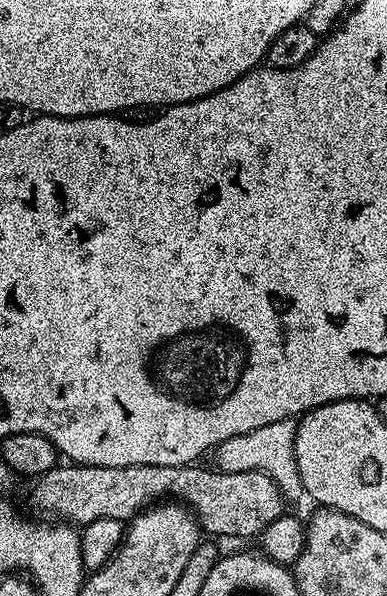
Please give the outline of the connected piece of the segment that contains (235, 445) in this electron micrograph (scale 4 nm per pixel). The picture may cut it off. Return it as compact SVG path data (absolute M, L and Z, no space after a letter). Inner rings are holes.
M290 419L279 423L267 423L267 427L259 427L259 431L247 431L247 435L235 435L235 439L227 439L217 446L215 456L216 468L222 473L238 473L239 471L260 471L281 488L282 498L286 502L297 501L303 497L299 467L295 463L295 435L297 421Z

